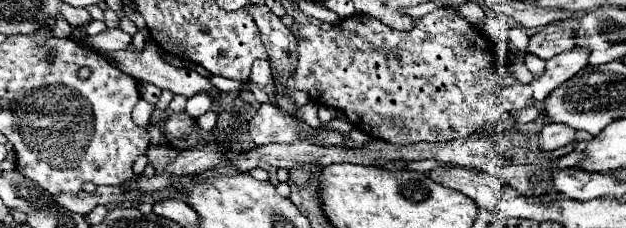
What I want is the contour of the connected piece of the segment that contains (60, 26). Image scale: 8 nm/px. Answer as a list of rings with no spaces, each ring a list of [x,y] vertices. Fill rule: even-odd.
[[[57,17],[57,19],[55,19],[55,25],[51,27],[51,33],[53,33],[53,37],[57,37],[57,39],[69,37],[71,31],[73,31],[73,27],[67,25],[67,21],[63,21],[63,17]]]

